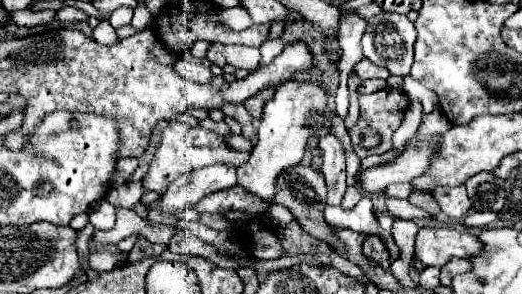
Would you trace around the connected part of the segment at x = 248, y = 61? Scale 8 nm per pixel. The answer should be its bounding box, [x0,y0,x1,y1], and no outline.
[207,44,261,70]

